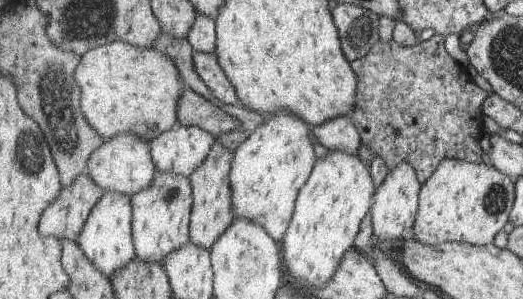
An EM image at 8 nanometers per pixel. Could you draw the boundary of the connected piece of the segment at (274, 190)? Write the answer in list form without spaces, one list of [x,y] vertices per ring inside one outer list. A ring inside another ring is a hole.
[[[284,109],[263,116],[258,128],[234,152],[231,185],[236,217],[256,221],[276,240],[284,240],[295,216],[299,192],[318,161],[312,135],[314,126],[292,111]]]

